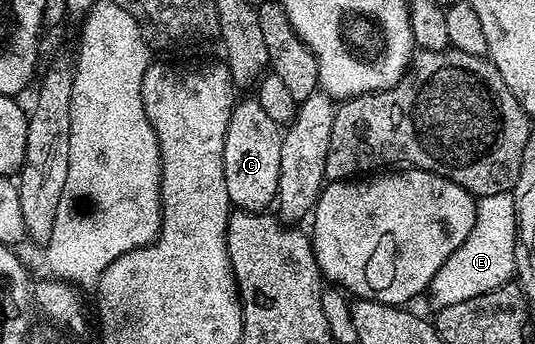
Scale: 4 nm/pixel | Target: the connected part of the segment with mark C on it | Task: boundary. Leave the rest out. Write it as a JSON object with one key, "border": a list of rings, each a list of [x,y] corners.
{"border":[[[249,97],[234,102],[231,121],[227,121],[227,137],[223,145],[223,165],[227,177],[229,202],[239,211],[259,211],[274,206],[279,189],[279,153],[281,152],[282,128]]]}

